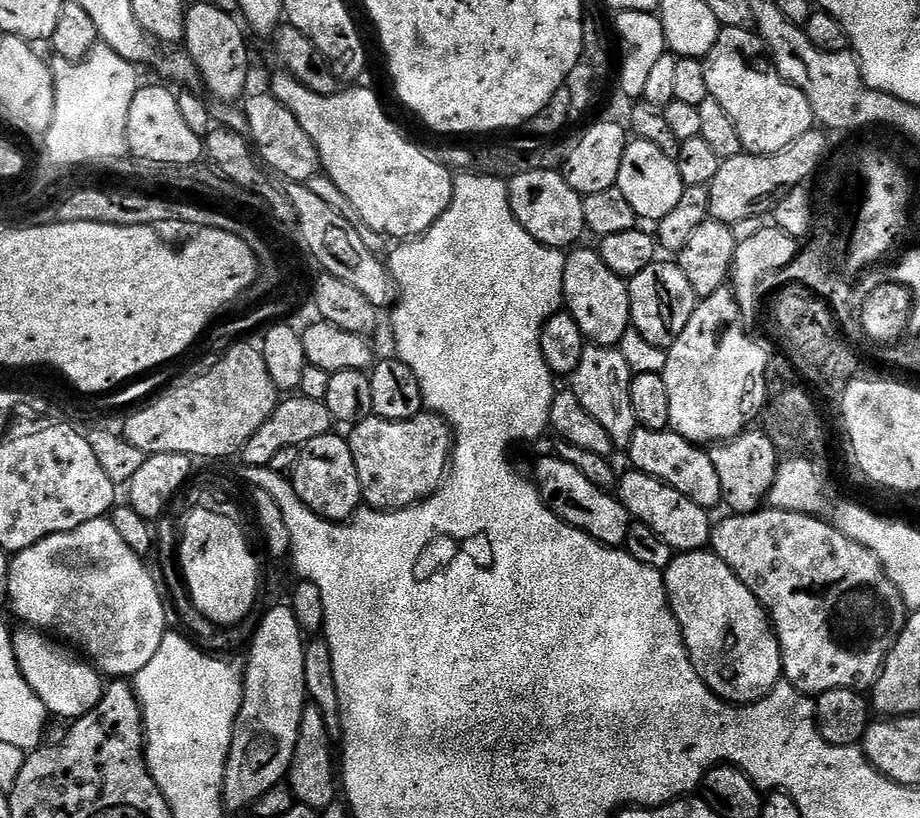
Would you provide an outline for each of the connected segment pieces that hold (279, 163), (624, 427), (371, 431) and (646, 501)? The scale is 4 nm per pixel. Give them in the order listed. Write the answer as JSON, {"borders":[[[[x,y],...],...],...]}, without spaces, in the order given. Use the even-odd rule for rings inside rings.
{"borders":[[[[271,94],[251,96],[243,101],[242,111],[248,123],[250,144],[258,153],[259,159],[277,177],[285,176],[285,181],[302,184],[312,179],[321,171],[321,166],[320,155],[314,142],[310,142],[310,134],[298,126],[298,118],[294,118],[294,114],[290,114],[290,110],[286,110],[286,106],[282,106],[282,102],[275,100]]],[[[585,347],[582,362],[578,362],[578,370],[570,378],[570,391],[576,395],[578,402],[596,421],[610,434],[613,445],[617,449],[627,449],[630,438],[637,430],[634,418],[634,406],[630,403],[630,386],[633,373],[620,353],[619,347],[601,348]]],[[[423,411],[409,420],[384,420],[369,416],[347,433],[354,470],[358,470],[360,499],[377,512],[411,508],[433,496],[444,483],[452,459],[454,433],[447,420]]],[[[628,470],[618,480],[618,499],[633,521],[650,526],[662,542],[672,548],[673,553],[699,552],[709,547],[712,539],[712,525],[714,523],[709,509],[690,502],[686,494],[678,494],[670,486],[666,486],[658,478],[647,476],[645,472]]]]}

